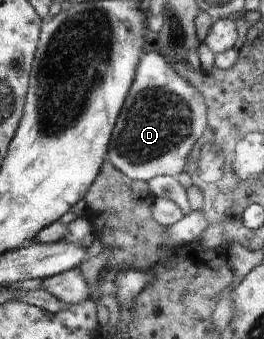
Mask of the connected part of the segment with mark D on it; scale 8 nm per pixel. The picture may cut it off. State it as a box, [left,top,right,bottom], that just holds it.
[106,50,207,182]

